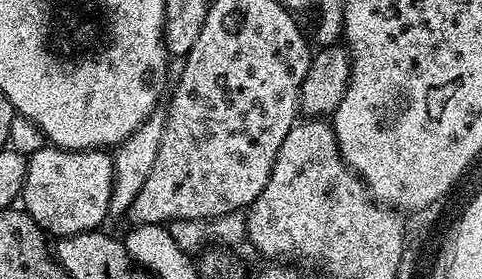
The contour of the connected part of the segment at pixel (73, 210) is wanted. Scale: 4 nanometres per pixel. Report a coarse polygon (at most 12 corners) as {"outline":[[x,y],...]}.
{"outline":[[109,152],[29,154],[20,201],[55,238],[97,230]]}

